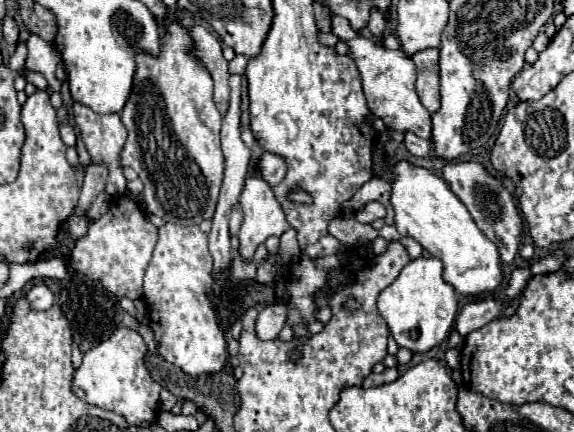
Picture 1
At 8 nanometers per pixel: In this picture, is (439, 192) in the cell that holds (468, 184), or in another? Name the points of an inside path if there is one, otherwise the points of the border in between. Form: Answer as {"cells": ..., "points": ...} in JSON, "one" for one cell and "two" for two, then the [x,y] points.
{"cells":"two","points":[[443,178],[449,184],[452,192],[468,208],[468,212],[472,215],[481,233],[484,233],[486,238],[489,238],[496,244],[501,257]]}

